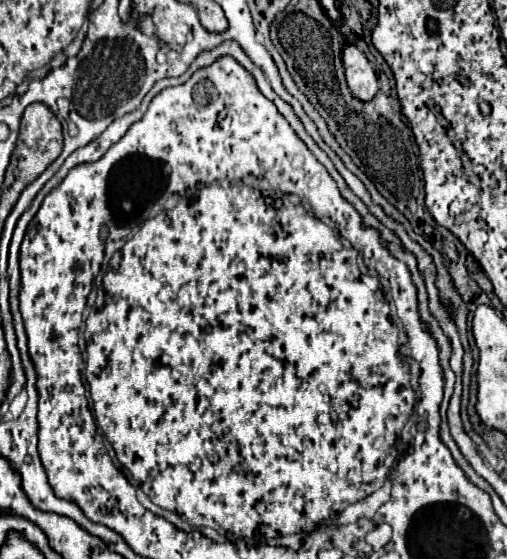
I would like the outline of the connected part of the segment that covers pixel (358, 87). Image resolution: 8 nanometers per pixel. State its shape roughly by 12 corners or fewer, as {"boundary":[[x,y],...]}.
{"boundary":[[355,46],[343,50],[347,84],[363,102],[377,94],[375,70]]}

